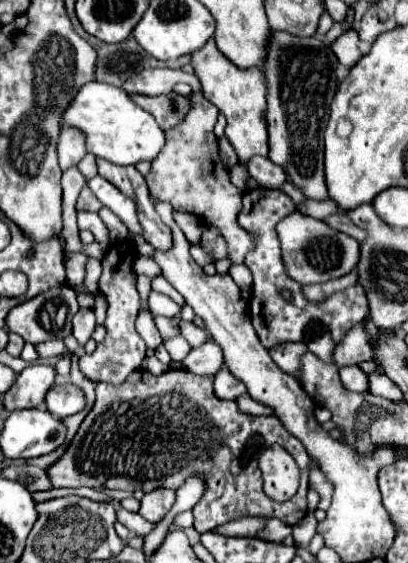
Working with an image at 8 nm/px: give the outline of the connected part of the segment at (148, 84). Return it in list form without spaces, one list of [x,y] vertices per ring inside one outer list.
[[[150,68],[142,70],[136,76],[130,76],[124,82],[124,90],[128,94],[168,94],[178,82],[186,82],[192,86],[192,90],[200,90],[200,82],[194,74],[186,74],[184,70],[172,70],[172,68]]]

